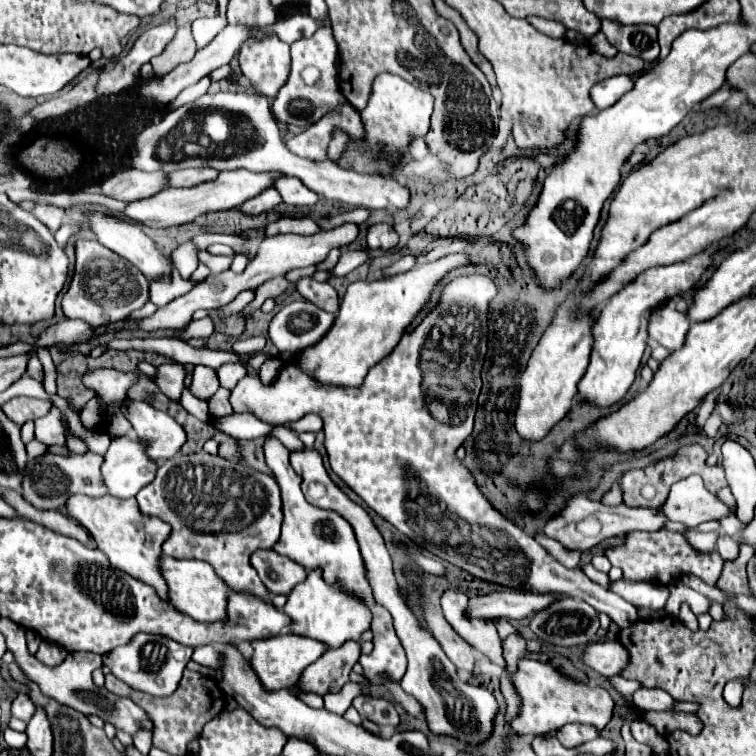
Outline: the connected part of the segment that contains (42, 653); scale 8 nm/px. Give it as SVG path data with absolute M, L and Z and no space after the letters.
M42 641L40 643L40 649L38 649L38 653L36 653L36 657L44 663L44 665L48 665L48 667L54 667L54 665L60 665L64 659L66 659L66 651L64 651L64 647L60 647L60 645L56 645L56 643L48 643L48 641Z

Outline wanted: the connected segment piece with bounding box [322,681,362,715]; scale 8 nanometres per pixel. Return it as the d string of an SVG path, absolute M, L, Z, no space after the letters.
M348 681L338 693L326 693L326 695L322 697L322 699L324 699L324 707L326 707L330 713L344 715L344 711L350 707L352 699L354 699L358 693L362 693L362 685Z

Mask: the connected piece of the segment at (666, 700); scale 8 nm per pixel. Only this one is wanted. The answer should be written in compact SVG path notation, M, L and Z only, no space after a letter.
M638 689L632 697L634 703L646 711L672 710L672 697L662 689Z

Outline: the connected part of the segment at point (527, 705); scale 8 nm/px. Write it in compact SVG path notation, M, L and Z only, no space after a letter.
M522 659L520 671L516 673L516 689L524 699L524 711L520 711L520 719L512 723L512 729L518 735L548 735L568 723L588 723L602 731L612 719L614 701L604 687L592 687L588 683L582 683L550 663Z

